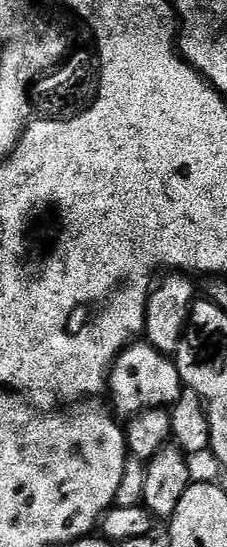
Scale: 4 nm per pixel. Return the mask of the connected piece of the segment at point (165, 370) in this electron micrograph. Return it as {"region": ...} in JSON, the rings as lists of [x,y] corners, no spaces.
{"region":[[[136,340],[126,346],[115,357],[115,362],[111,366],[109,394],[111,390],[111,402],[116,410],[114,413],[123,420],[130,420],[146,410],[161,410],[174,406],[184,389],[174,361],[145,340]]]}

